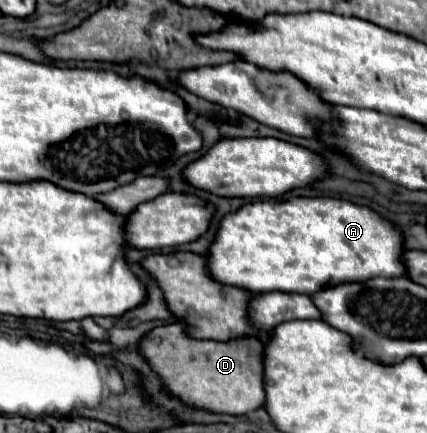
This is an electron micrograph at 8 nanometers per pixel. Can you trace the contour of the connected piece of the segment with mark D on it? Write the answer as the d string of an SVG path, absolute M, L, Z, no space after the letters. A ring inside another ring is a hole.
M175 321L149 331L141 339L139 351L163 377L167 389L189 405L229 415L245 415L265 405L263 389L265 343L257 337L233 339L227 343L195 339L187 333L185 323Z

